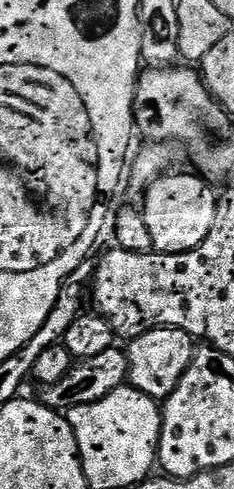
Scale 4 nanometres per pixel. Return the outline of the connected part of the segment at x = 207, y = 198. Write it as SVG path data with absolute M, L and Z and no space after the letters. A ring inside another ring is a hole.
M159 176L151 186L142 193L142 211L146 226L150 230L150 242L157 252L178 254L197 248L210 234L210 226L216 217L218 192L203 176Z

